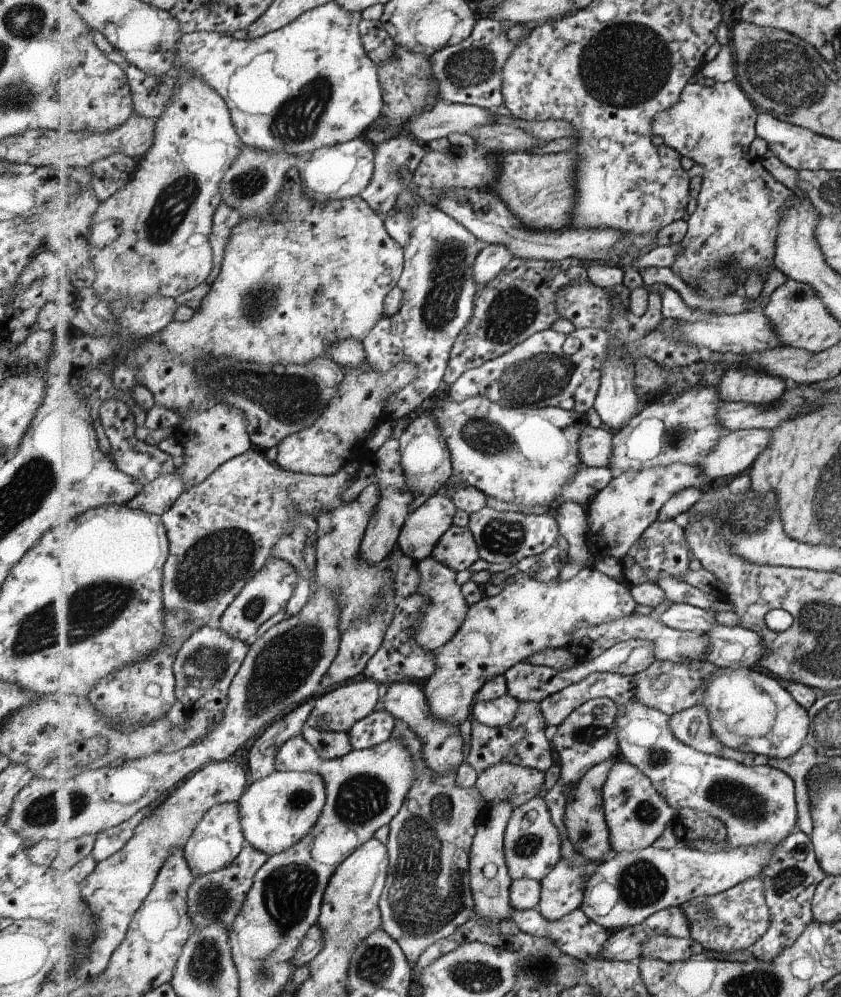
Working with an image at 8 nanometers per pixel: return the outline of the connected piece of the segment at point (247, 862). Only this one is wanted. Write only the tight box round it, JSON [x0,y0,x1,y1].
[188,843,269,934]

